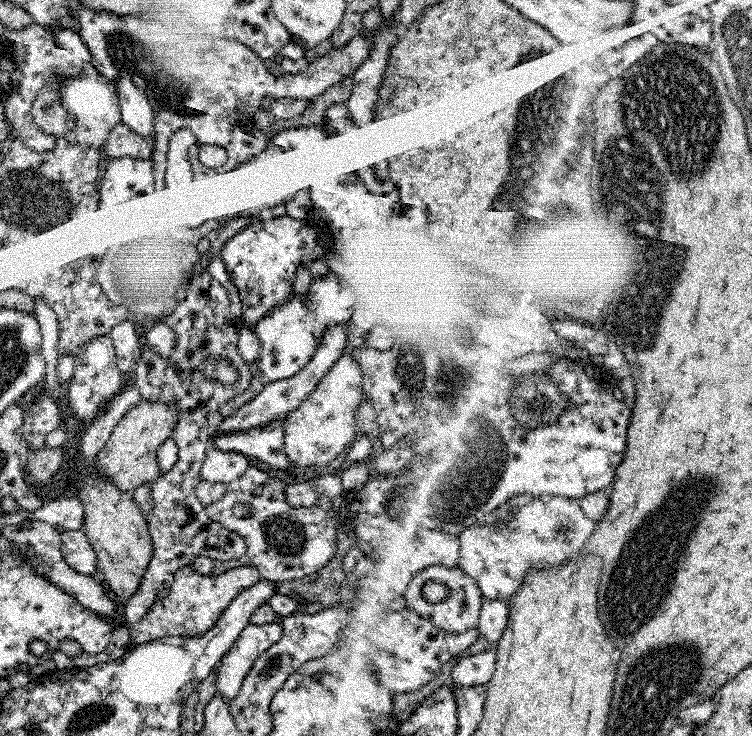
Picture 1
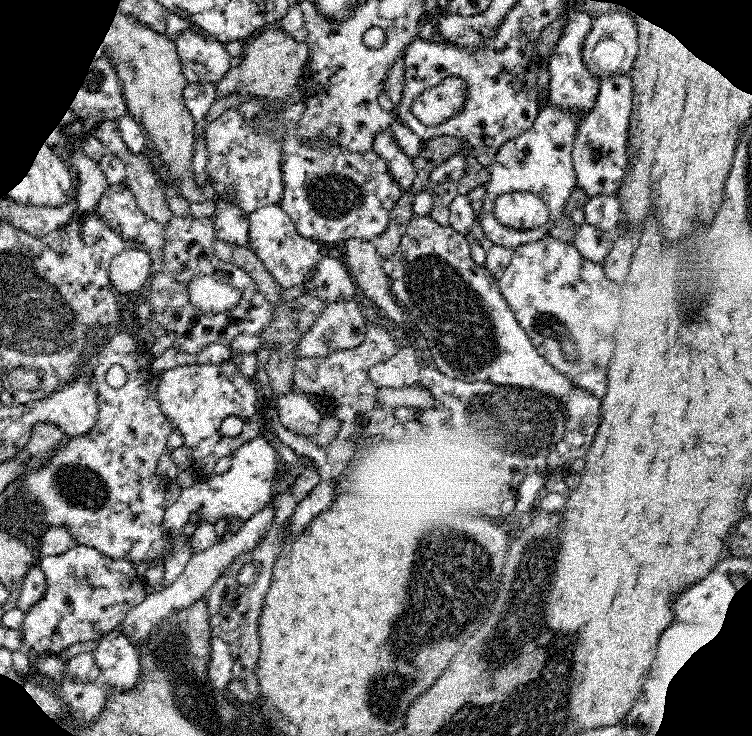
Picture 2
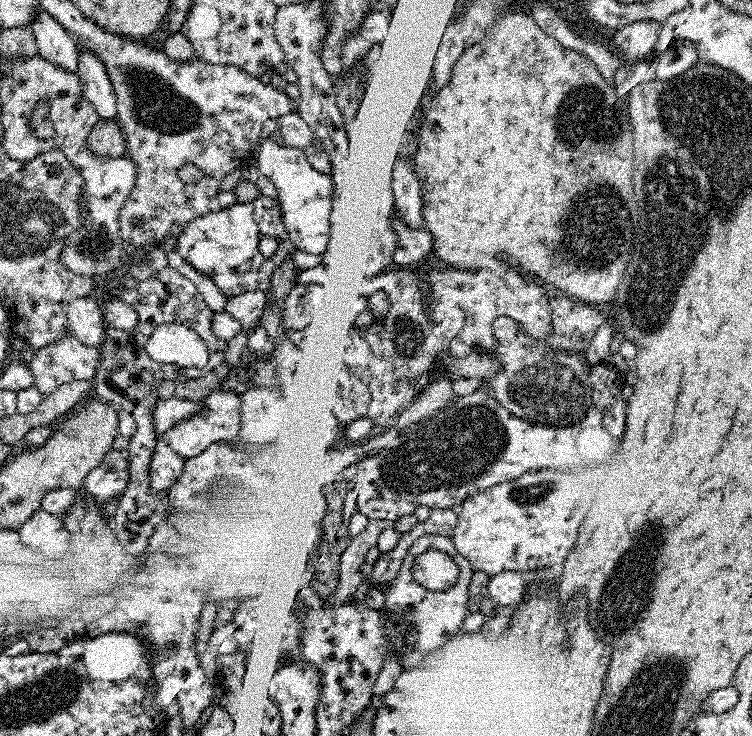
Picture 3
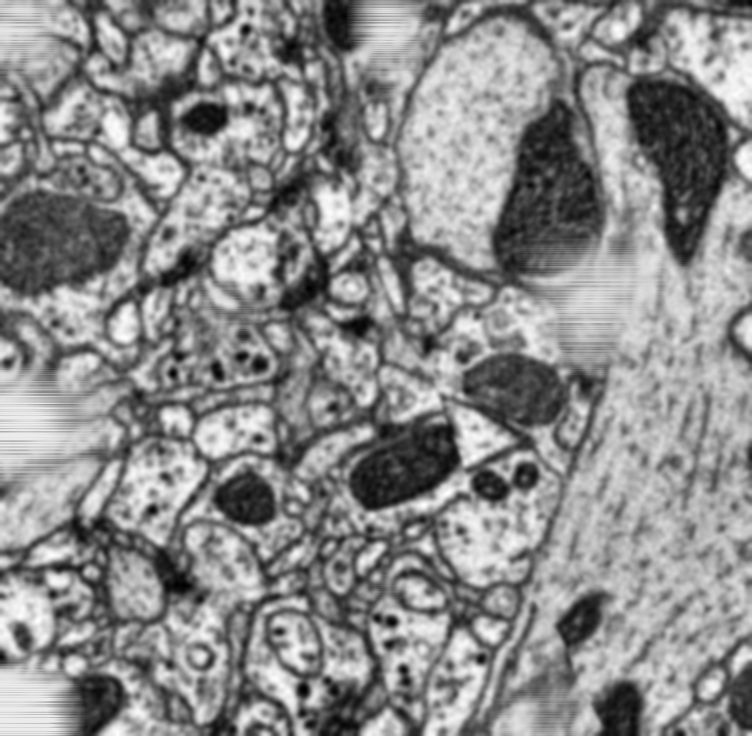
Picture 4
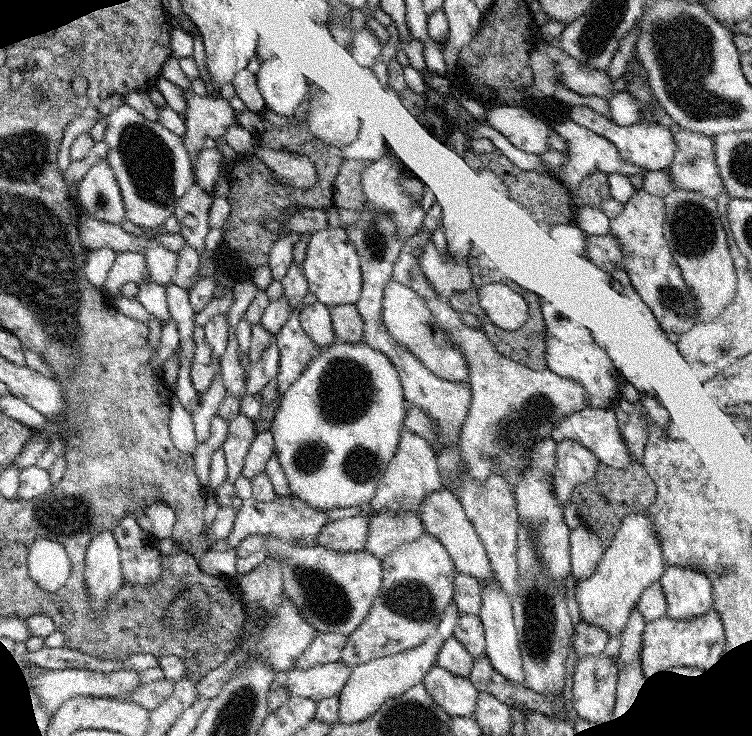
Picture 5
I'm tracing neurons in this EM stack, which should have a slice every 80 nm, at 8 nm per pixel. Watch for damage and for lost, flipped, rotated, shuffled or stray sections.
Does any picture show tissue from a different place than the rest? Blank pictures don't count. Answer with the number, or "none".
5

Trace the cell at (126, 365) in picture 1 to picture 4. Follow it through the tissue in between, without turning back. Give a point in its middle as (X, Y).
(123, 327)

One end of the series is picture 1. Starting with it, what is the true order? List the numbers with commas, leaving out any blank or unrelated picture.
1, 3, 2, 4

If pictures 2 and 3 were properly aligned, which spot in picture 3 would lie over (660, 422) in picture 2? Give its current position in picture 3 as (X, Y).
(665, 472)

